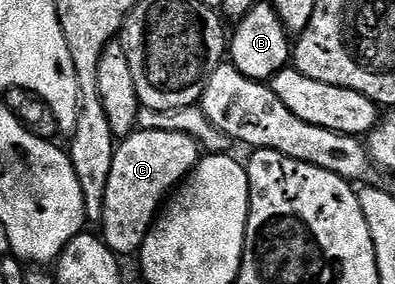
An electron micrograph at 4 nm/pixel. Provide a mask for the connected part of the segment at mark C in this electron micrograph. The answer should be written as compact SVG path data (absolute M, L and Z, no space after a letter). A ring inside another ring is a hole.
M136 129L115 148L113 169L109 169L109 185L105 185L105 201L101 220L101 238L107 248L120 257L134 256L143 246L148 231L152 230L165 200L190 175L201 158L201 144L198 139L180 131L144 131Z

